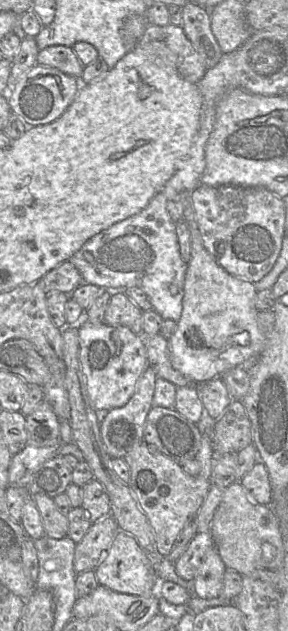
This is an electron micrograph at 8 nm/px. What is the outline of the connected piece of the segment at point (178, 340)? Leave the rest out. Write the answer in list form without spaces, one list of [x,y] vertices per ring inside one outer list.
[[[191,192],[179,193],[184,205],[183,218],[190,231],[191,257],[187,263],[183,286],[183,309],[177,328],[168,339],[169,356],[172,366],[195,383],[219,377],[225,371],[237,367],[250,357],[259,357],[265,348],[267,336],[257,324],[254,283],[229,274],[205,249],[195,218]]]

